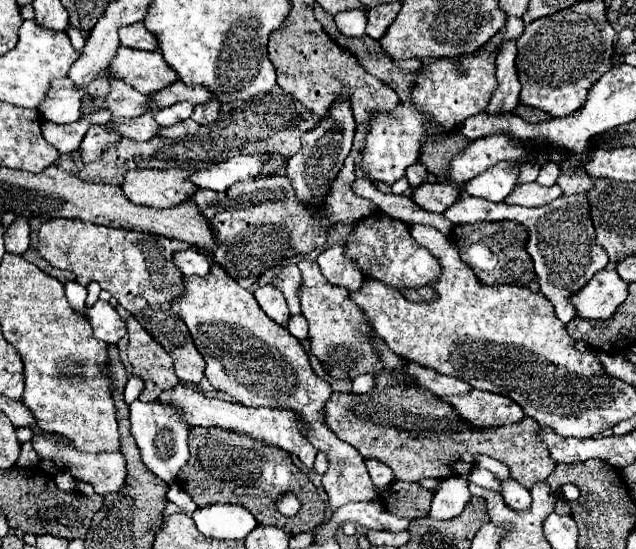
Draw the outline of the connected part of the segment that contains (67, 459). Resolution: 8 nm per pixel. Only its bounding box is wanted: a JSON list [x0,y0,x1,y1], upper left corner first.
[33,434,125,494]

